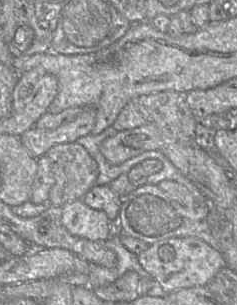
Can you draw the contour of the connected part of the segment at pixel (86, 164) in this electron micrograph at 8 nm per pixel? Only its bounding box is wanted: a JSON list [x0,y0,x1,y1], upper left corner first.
[46,142,98,206]

